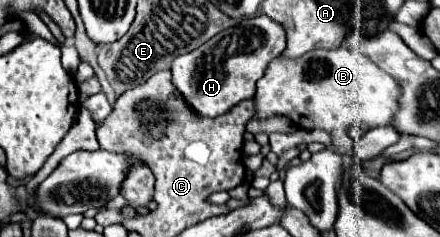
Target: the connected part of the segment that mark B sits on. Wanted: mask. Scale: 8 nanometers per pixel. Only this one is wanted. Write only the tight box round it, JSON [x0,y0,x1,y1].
[254,47,400,157]

